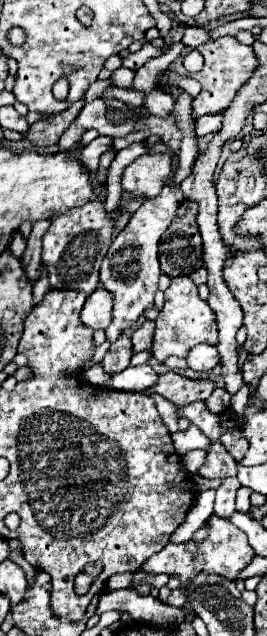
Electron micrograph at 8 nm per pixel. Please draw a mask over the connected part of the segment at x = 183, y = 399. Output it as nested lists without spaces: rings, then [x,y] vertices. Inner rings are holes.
[[[164,373],[158,377],[156,385],[150,387],[150,393],[158,393],[164,399],[172,401],[178,407],[184,407],[192,401],[206,401],[216,389],[214,381],[192,381],[178,373]]]

